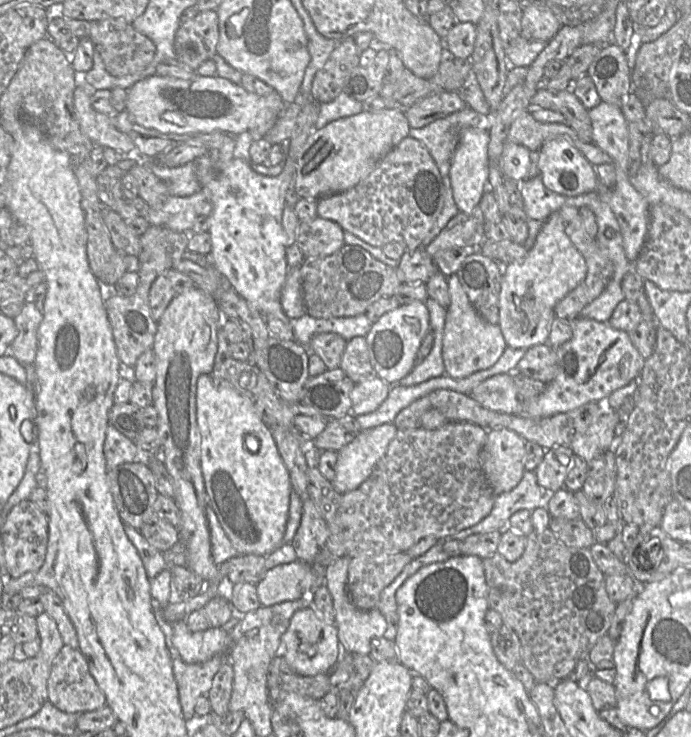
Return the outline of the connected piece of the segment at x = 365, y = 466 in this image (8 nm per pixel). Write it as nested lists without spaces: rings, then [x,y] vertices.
[[[394,423],[362,430],[352,442],[338,451],[336,475],[331,481],[335,490],[343,495],[360,487],[384,456],[397,431]]]

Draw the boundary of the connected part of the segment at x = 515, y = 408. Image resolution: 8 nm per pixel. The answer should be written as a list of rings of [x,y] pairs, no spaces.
[[[514,372],[494,375],[476,386],[470,395],[487,409],[511,415],[523,415]]]

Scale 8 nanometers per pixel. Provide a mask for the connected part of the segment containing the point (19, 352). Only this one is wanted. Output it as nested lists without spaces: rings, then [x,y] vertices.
[[[26,301],[21,312],[14,318],[17,336],[10,345],[9,353],[21,364],[34,364],[38,348],[38,328],[43,313],[33,301]]]

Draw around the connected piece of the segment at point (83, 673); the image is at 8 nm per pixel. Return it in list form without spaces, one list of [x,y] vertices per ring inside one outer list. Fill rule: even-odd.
[[[63,645],[52,662],[47,680],[48,701],[65,713],[82,714],[106,705],[104,693],[89,672],[88,663],[79,649]]]

